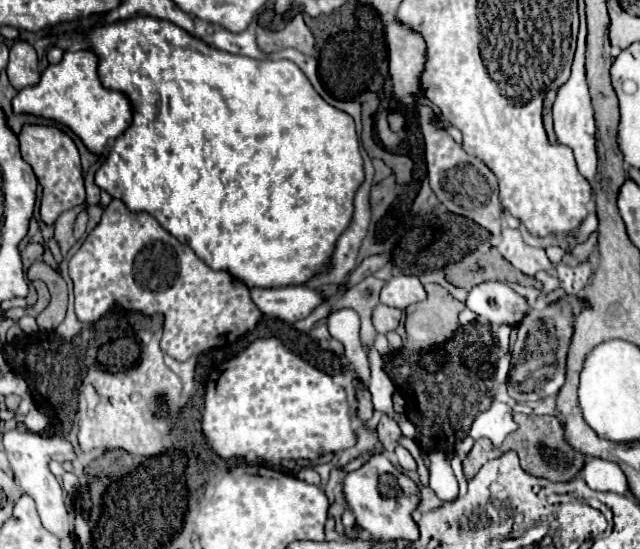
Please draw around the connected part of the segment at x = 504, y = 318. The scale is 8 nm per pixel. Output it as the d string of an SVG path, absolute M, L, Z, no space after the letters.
M500 281L476 285L470 291L466 305L476 313L477 321L486 325L496 323L508 327L518 327L532 309L526 297Z

